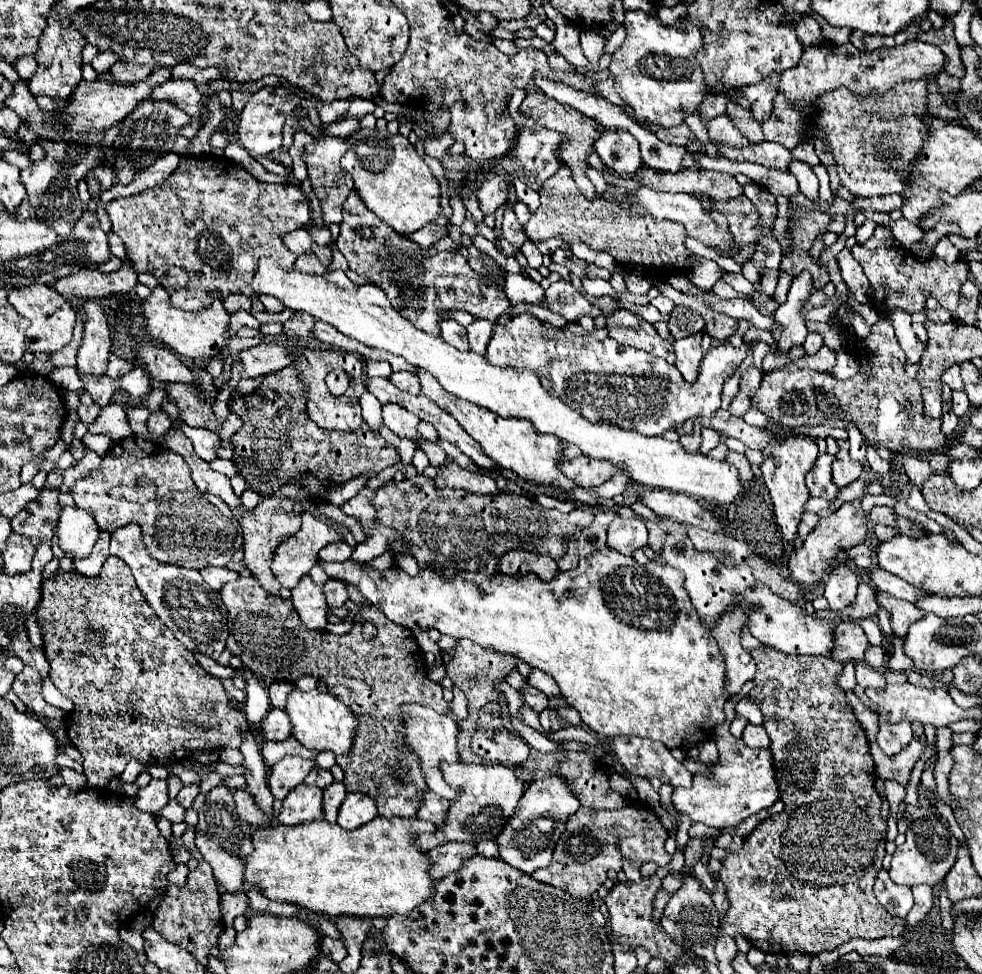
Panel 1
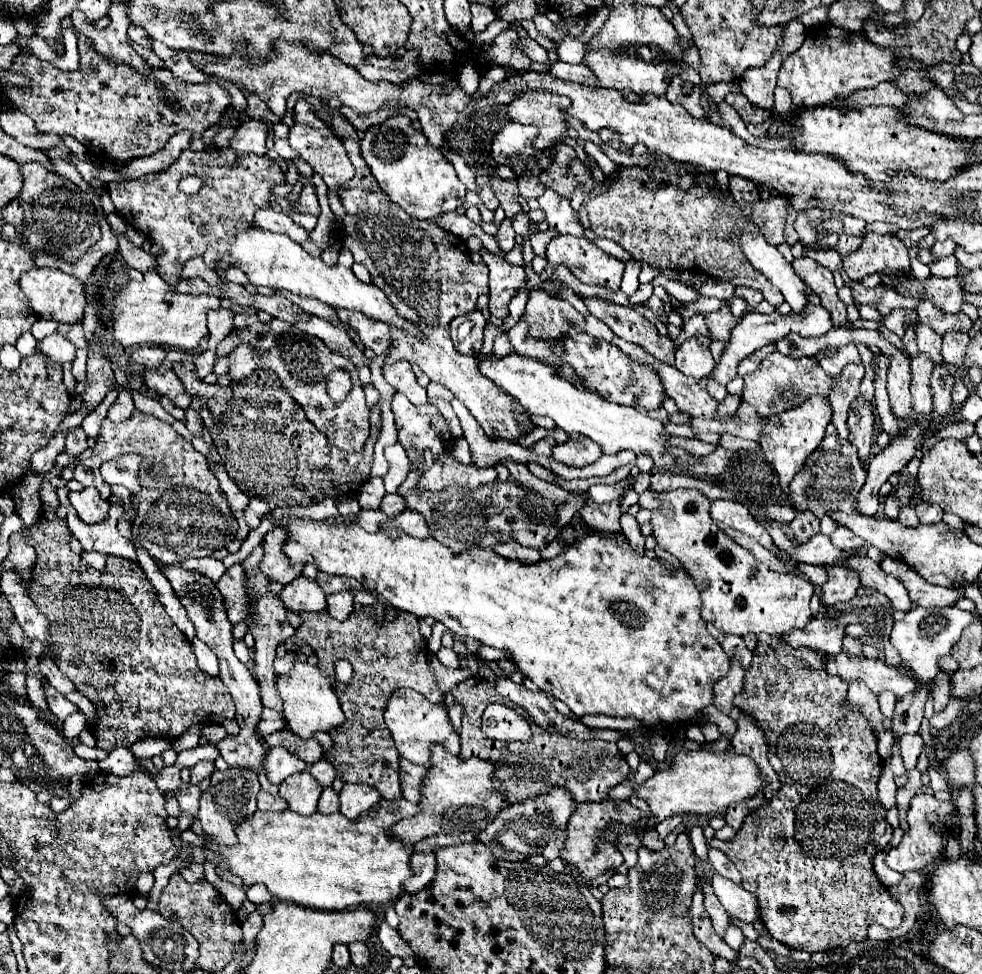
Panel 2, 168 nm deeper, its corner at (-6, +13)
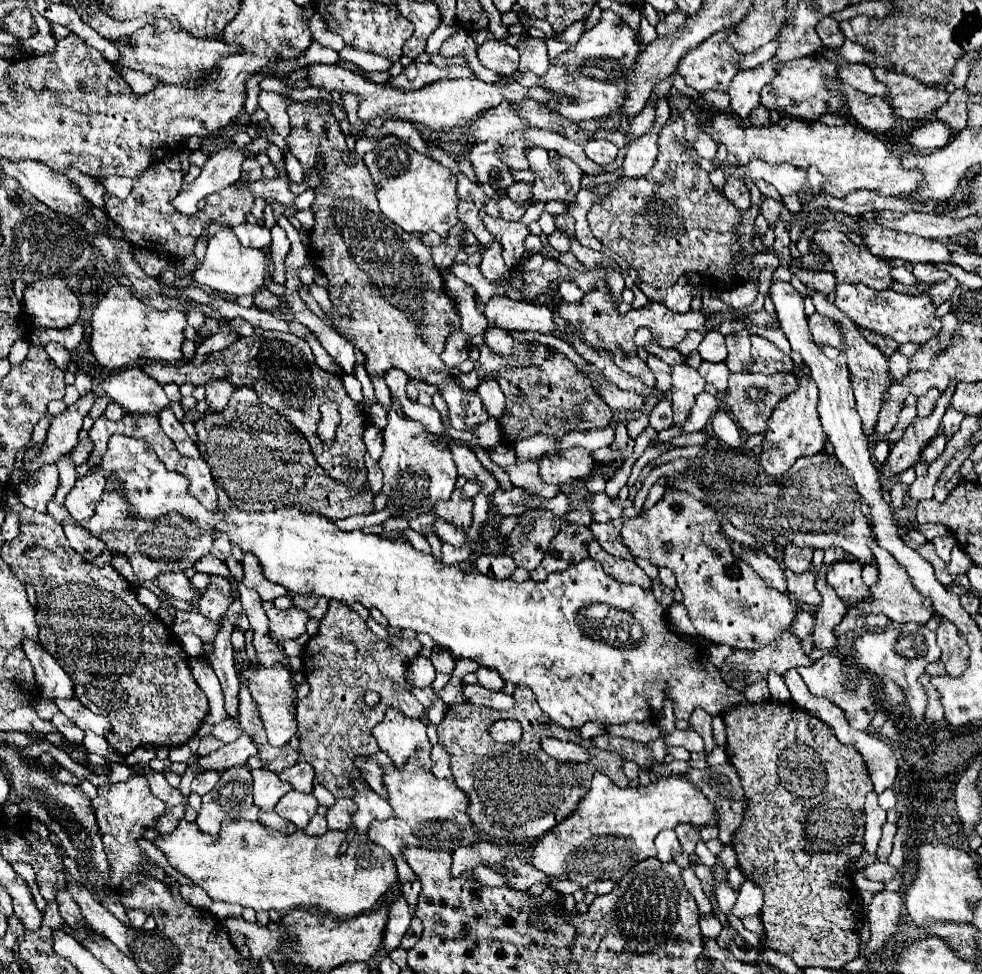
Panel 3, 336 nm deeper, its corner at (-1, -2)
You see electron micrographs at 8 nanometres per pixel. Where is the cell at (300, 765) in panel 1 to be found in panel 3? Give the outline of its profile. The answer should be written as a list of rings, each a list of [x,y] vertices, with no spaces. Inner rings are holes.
[[[254,769],[252,777],[254,777],[254,791],[252,791],[254,805],[260,807],[262,811],[274,811],[280,797],[292,789],[288,783],[280,781],[276,773],[266,769]]]

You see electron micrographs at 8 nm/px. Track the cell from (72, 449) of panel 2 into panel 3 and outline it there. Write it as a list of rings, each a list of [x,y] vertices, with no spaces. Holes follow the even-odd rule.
[[[54,463],[54,465],[42,467],[42,471],[38,471],[38,475],[20,483],[20,487],[16,491],[18,491],[18,499],[26,507],[46,513],[46,503],[54,497],[58,485],[60,485],[60,479],[58,479],[56,463]]]

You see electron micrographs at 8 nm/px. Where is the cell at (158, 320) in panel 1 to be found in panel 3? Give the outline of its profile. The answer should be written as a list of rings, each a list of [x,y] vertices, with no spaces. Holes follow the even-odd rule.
[[[110,287],[108,293],[98,301],[90,325],[90,351],[102,367],[122,369],[128,365],[146,363],[178,363],[184,359],[180,343],[184,341],[182,331],[186,327],[186,315],[180,309],[148,309],[130,293],[130,287]]]

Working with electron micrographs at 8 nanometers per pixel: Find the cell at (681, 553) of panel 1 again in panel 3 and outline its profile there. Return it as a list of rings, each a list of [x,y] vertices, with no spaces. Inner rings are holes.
[[[668,489],[648,513],[624,521],[620,539],[634,557],[672,569],[692,625],[712,643],[754,651],[778,639],[800,609],[788,593],[770,589],[748,563],[734,557],[716,511],[686,491]]]

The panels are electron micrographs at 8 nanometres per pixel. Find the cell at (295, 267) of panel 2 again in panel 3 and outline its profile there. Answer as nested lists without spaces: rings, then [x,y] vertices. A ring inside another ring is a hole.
[[[220,229],[214,237],[208,239],[206,255],[204,261],[194,271],[194,281],[214,291],[242,297],[242,295],[254,295],[256,289],[264,287],[266,269],[268,269],[268,257],[260,249],[246,249],[238,243],[232,229]]]

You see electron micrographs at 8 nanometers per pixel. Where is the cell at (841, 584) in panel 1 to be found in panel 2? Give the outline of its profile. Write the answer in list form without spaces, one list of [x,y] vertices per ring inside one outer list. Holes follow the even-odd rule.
[[[835,564],[827,568],[829,580],[821,586],[823,590],[823,602],[827,606],[835,604],[835,602],[847,602],[855,596],[859,584],[859,578],[855,576],[855,572],[851,572],[851,568],[847,568],[847,564]]]

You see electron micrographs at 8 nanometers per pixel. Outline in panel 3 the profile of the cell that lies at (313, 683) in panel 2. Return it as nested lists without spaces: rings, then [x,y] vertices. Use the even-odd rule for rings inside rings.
[[[250,663],[250,665],[240,667],[238,677],[240,677],[240,685],[246,687],[250,691],[250,695],[254,697],[254,703],[256,703],[260,719],[264,723],[268,741],[274,747],[286,745],[292,735],[300,737],[296,719],[294,719],[294,689],[290,685],[290,671],[286,671],[280,663],[274,663],[272,667],[262,667],[262,665]]]

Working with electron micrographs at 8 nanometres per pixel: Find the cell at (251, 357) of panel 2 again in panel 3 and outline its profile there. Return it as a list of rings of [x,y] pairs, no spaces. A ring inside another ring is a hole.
[[[224,379],[210,381],[210,383],[206,383],[204,387],[206,387],[208,413],[220,413],[220,411],[226,407],[226,403],[228,403],[234,387],[232,387],[228,381],[224,381]]]

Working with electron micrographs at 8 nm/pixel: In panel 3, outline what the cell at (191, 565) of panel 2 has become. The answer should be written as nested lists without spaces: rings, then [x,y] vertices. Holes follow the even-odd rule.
[[[172,573],[172,575],[160,575],[156,579],[156,585],[168,593],[174,599],[184,599],[184,601],[196,601],[200,597],[200,593],[190,589],[190,579],[184,577],[182,573]]]

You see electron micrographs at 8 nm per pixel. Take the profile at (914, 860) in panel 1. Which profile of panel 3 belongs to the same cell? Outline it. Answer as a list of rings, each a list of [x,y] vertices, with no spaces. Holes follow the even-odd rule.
[[[874,863],[874,865],[868,865],[862,869],[864,877],[868,881],[890,881],[894,875],[896,875],[896,869],[890,867],[888,863]]]

